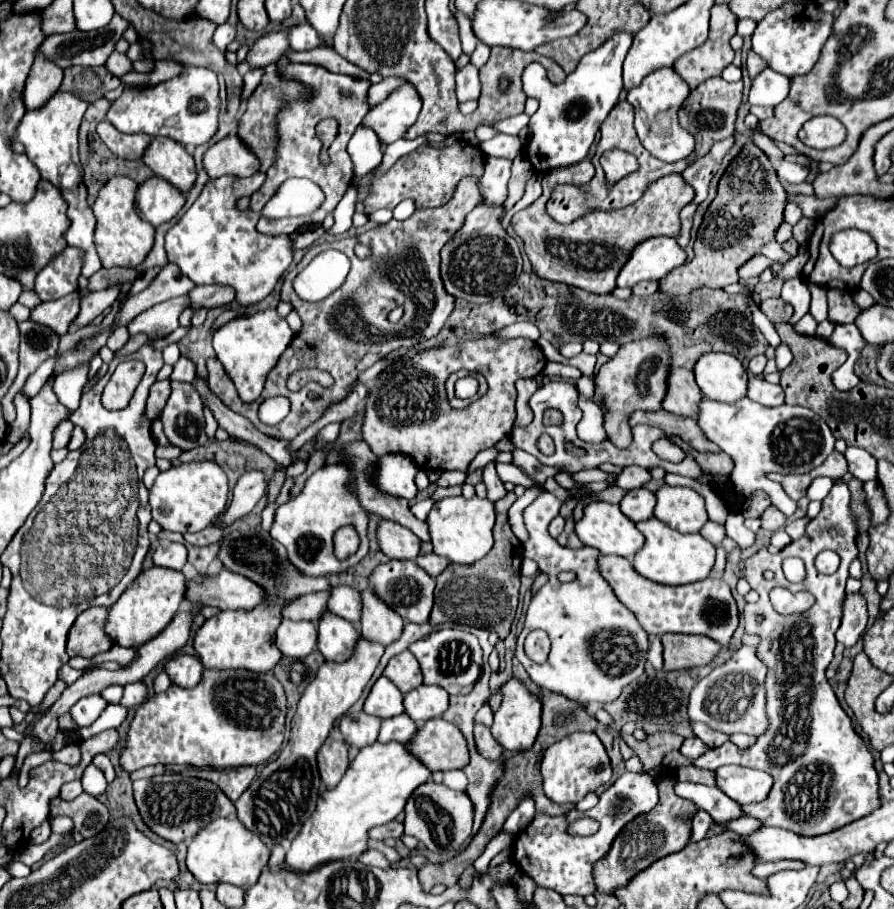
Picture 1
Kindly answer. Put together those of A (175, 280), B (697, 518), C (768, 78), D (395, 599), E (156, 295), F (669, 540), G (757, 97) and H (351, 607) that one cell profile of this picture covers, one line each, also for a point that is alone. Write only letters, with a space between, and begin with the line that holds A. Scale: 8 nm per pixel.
A E
B
C G
D
F
H

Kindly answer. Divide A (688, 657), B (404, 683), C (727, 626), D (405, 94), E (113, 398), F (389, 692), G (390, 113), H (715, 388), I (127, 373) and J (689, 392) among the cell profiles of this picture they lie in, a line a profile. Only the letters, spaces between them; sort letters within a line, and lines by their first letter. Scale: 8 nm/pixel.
A
B
C
D G
E I
F
H
J

